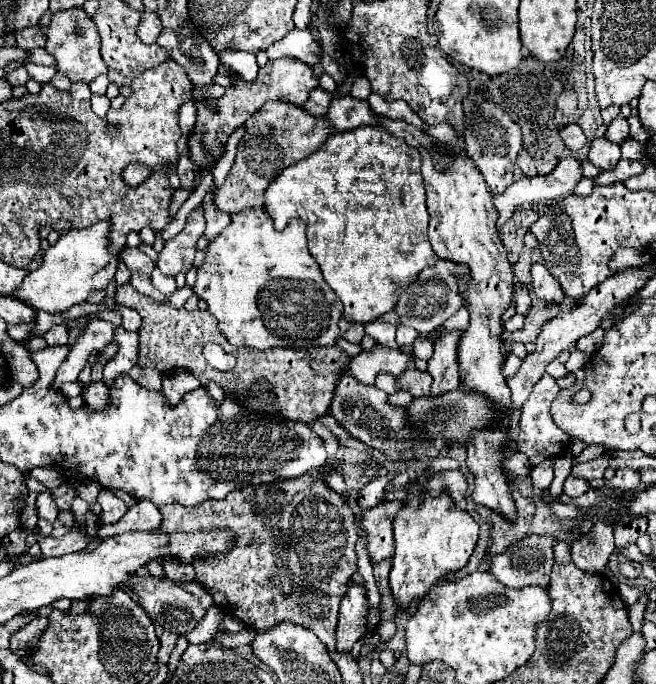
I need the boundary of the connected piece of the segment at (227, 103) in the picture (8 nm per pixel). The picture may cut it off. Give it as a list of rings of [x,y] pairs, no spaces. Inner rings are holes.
[[[278,58],[278,60],[268,60],[266,66],[258,70],[256,80],[248,82],[240,74],[232,74],[232,86],[226,88],[222,98],[216,98],[212,106],[206,106],[206,102],[196,102],[198,116],[196,124],[190,132],[188,138],[188,148],[190,148],[190,158],[198,168],[206,166],[216,166],[218,160],[226,152],[226,144],[230,134],[244,124],[246,116],[254,114],[260,106],[264,106],[268,100],[280,100],[280,102],[290,102],[302,106],[308,100],[308,94],[312,88],[318,86],[318,80],[312,74],[312,68],[300,60],[292,58]]]

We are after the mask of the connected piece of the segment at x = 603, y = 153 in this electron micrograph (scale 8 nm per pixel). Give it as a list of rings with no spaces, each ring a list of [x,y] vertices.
[[[594,138],[590,142],[588,160],[602,170],[614,170],[620,160],[620,146],[606,140],[606,138]]]

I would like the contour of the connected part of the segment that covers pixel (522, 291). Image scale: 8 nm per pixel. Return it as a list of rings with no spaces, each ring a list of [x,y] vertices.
[[[516,284],[514,288],[514,304],[516,304],[516,312],[518,314],[528,314],[530,312],[530,292],[526,284]]]

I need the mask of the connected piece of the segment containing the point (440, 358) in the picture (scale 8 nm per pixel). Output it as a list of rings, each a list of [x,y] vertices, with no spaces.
[[[462,330],[444,334],[434,342],[434,354],[428,360],[428,372],[434,378],[430,396],[458,388],[458,336],[462,336]]]

